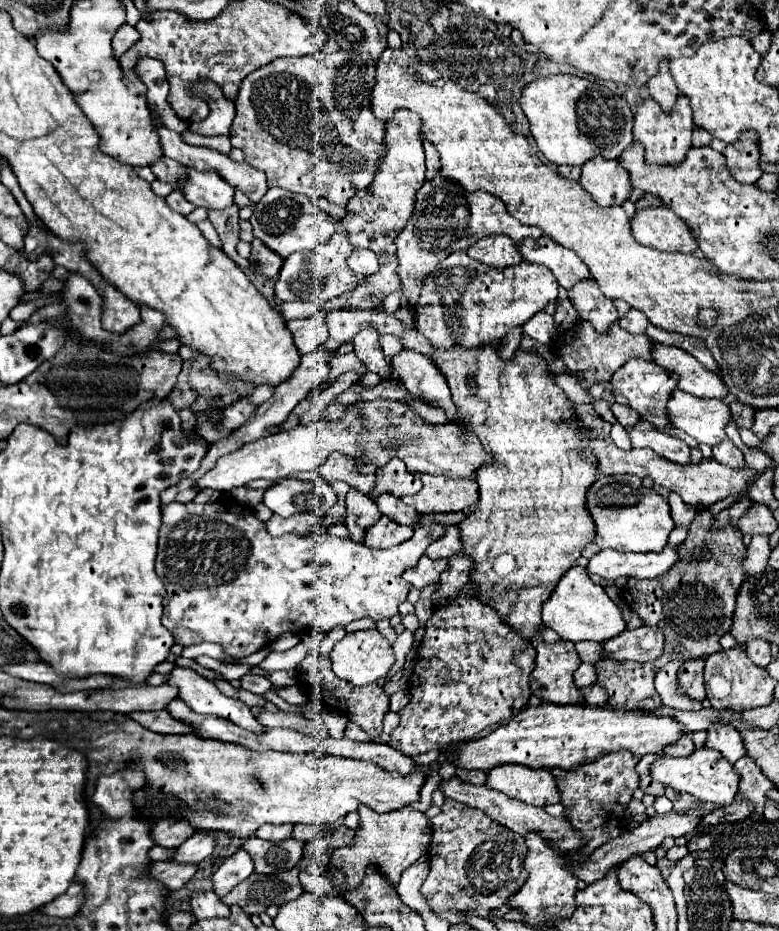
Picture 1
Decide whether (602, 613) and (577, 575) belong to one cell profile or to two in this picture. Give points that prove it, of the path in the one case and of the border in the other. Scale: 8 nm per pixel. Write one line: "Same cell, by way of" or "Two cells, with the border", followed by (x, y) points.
Same cell, by way of (581, 599)

